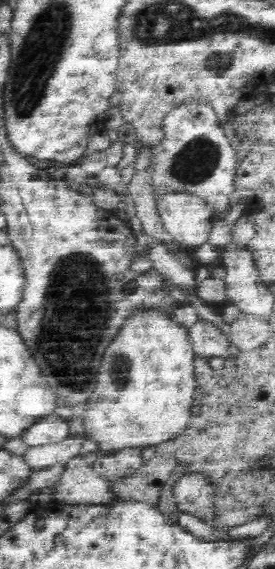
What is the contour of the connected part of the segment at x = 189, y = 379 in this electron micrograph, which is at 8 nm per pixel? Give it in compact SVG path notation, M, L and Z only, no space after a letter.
M145 309L144 311L134 311L125 315L124 321L120 324L118 333L114 335L112 343L108 345L106 353L104 353L104 361L99 367L100 375L97 376L96 389L87 401L84 403L86 408L83 411L82 419L85 426L85 433L89 437L90 445L93 446L100 454L111 453L116 450L126 448L145 448L148 446L156 446L159 443L168 441L176 437L179 433L184 431L191 419L190 409L195 403L193 399L194 391L197 391L196 374L194 373L194 348L192 347L192 340L189 336L189 330L180 326L176 322L173 313L165 313L159 309Z

